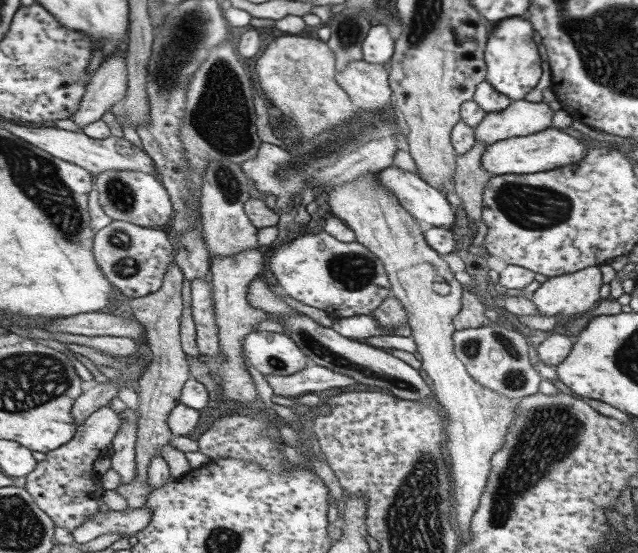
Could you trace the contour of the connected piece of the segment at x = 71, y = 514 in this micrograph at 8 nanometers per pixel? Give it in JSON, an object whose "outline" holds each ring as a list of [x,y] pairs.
{"outline":[[[109,405],[98,409],[83,425],[78,426],[77,433],[68,444],[47,452],[47,458],[26,476],[27,491],[35,497],[37,506],[47,512],[57,528],[72,533],[99,512],[105,489],[100,476],[95,473],[95,461],[107,455],[121,426],[120,414],[117,415]]]}

